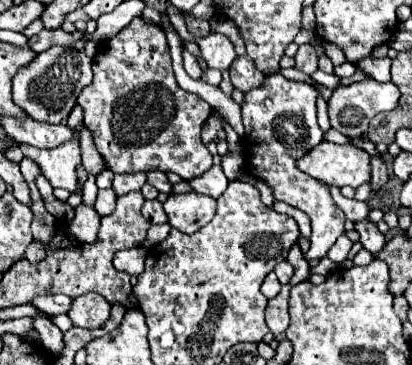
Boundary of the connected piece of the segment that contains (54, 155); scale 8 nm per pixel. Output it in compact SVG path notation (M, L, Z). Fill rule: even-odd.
M78 130L76 138L72 142L60 144L52 150L40 150L32 148L30 144L20 144L18 146L22 154L38 164L42 174L50 180L54 188L66 188L74 192L78 188L78 178L76 178L76 166L82 162L80 160L80 142L78 142Z

